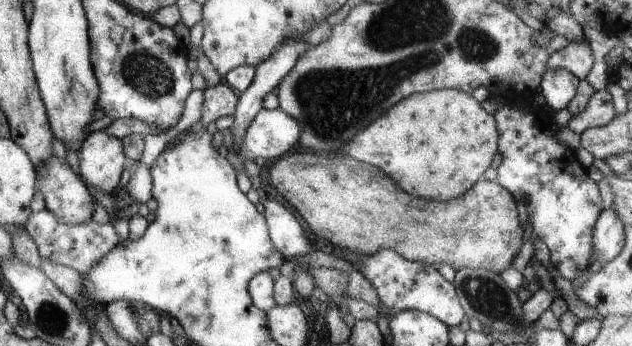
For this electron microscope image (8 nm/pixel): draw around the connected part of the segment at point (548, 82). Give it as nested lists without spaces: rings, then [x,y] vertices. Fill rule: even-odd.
[[[552,67],[543,74],[540,88],[544,100],[556,112],[571,104],[578,92],[578,86],[578,78],[575,74],[566,69]]]

